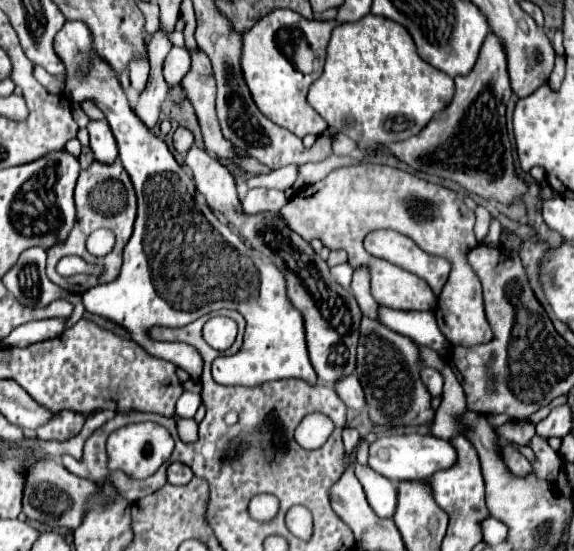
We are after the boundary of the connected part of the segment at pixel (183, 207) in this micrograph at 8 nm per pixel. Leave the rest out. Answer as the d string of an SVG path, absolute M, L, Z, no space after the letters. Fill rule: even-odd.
M66 21L60 33L56 33L54 39L54 51L62 59L62 63L68 69L68 77L64 81L66 89L64 95L72 99L74 103L80 103L84 99L94 99L96 105L102 109L104 115L108 115L108 123L112 127L112 133L118 143L120 151L120 161L124 169L128 171L136 197L138 197L138 217L134 223L134 233L124 247L124 265L120 275L104 285L96 285L88 289L82 295L84 309L108 319L118 321L122 327L126 327L150 355L166 359L176 363L180 369L190 373L192 379L200 377L200 371L204 367L204 361L200 359L200 353L188 345L188 343L160 343L148 335L152 327L184 327L198 317L216 311L216 309L234 309L246 319L246 331L244 331L244 345L236 353L236 365L238 365L238 375L242 377L242 385L254 387L266 381L278 381L278 379L302 379L310 385L318 383L318 377L310 365L308 351L306 351L306 341L304 341L304 323L300 311L296 311L290 301L286 299L286 283L282 273L272 265L272 263L262 263L256 259L252 249L238 237L234 235L226 225L222 225L210 207L202 201L196 199L196 187L194 181L184 173L184 169L178 165L174 155L170 153L168 145L152 133L152 129L144 127L140 119L136 119L136 113L132 111L126 93L122 91L116 73L104 63L96 61L90 55L90 33L88 27L80 21Z

